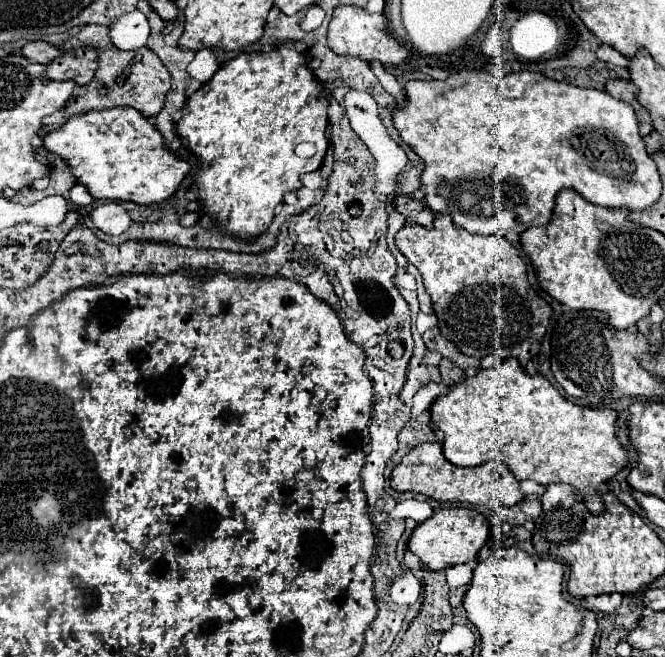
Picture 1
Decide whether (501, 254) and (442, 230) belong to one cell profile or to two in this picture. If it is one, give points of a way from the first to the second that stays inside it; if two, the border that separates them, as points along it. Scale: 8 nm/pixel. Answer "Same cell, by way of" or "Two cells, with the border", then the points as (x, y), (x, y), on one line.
Same cell, by way of (486, 259)

